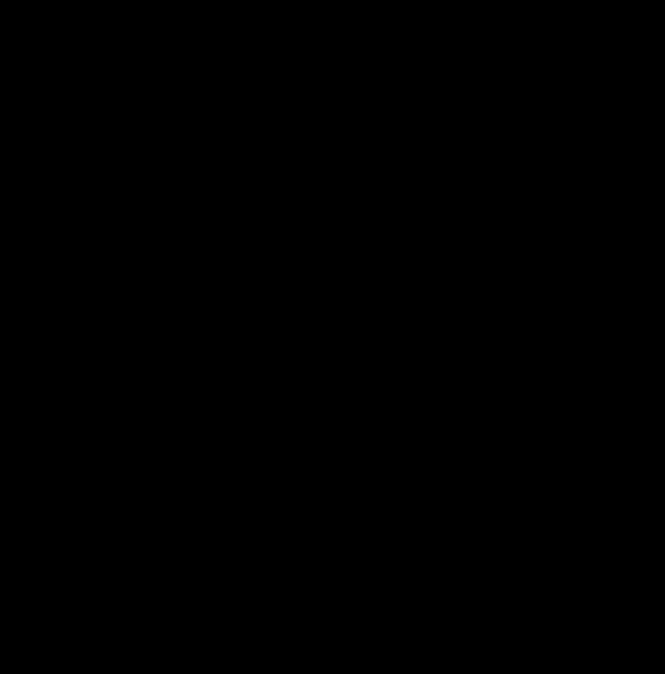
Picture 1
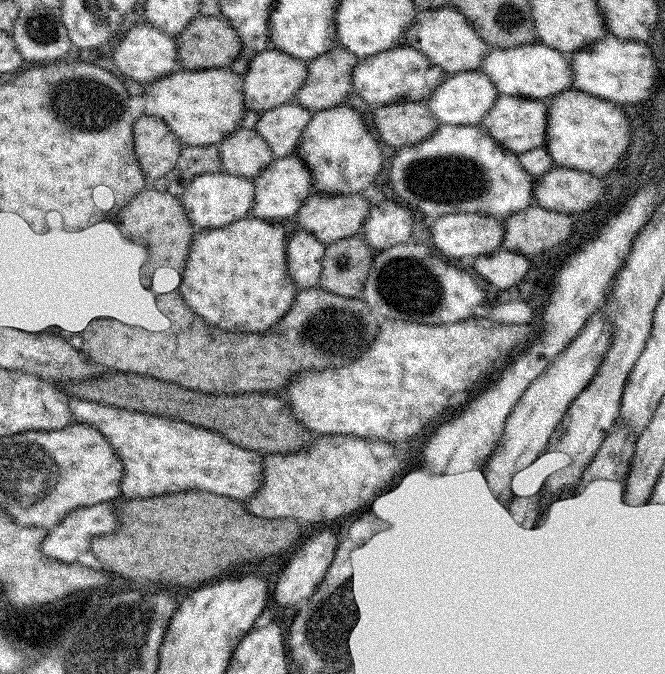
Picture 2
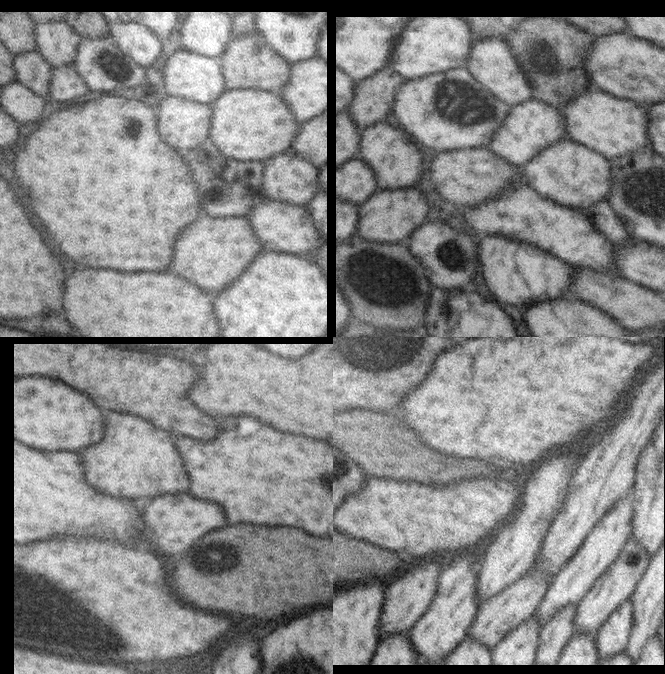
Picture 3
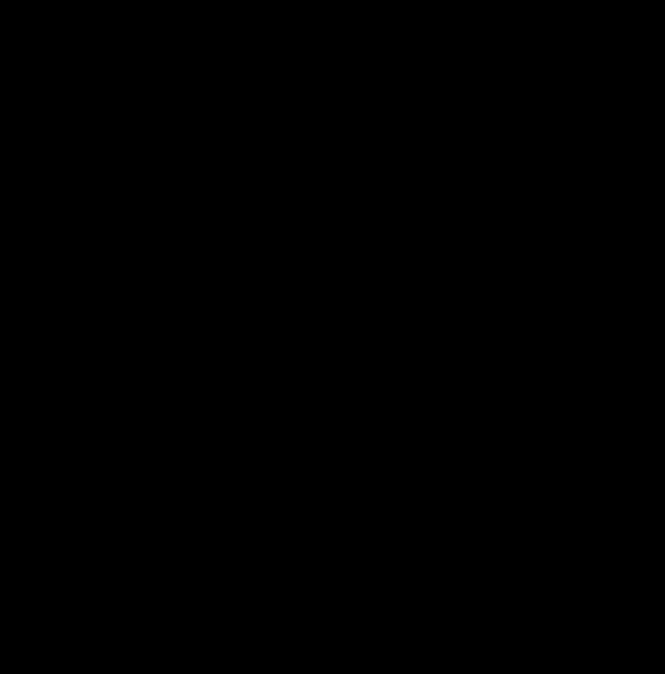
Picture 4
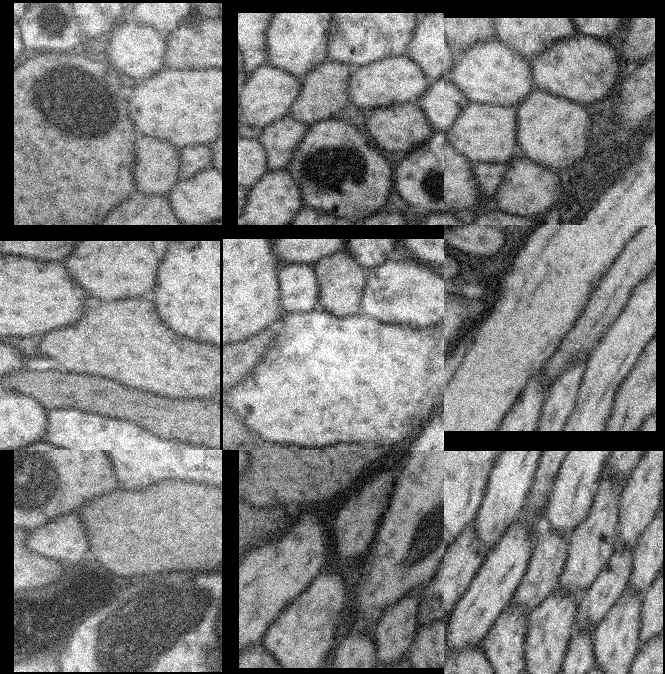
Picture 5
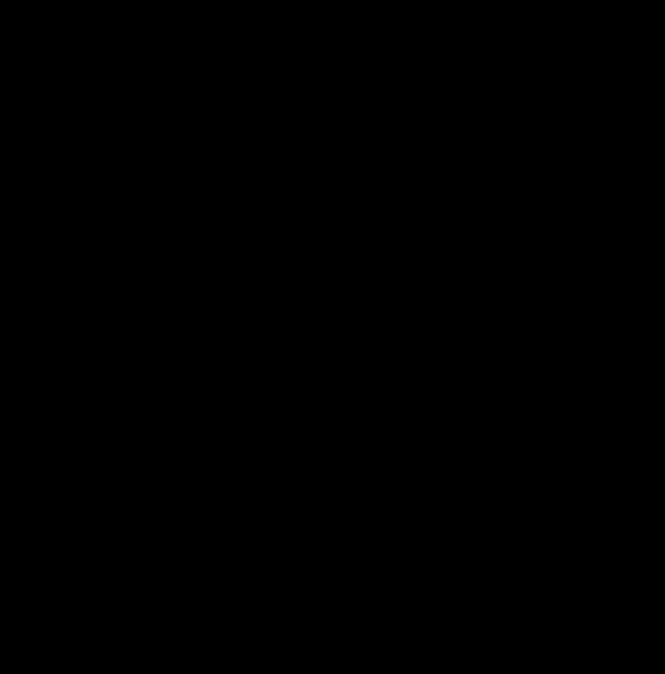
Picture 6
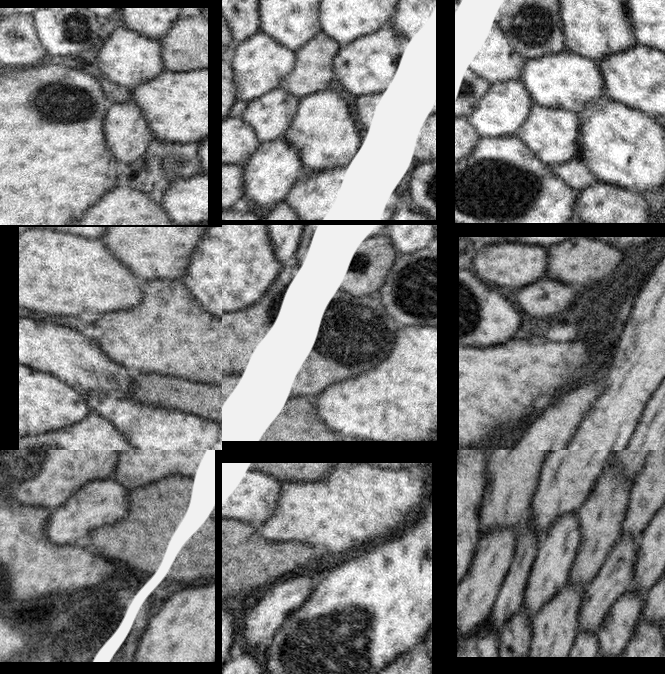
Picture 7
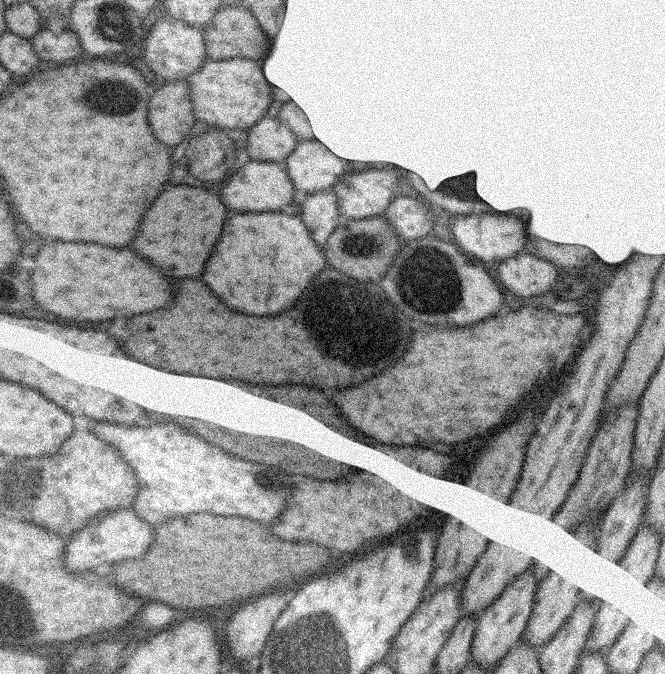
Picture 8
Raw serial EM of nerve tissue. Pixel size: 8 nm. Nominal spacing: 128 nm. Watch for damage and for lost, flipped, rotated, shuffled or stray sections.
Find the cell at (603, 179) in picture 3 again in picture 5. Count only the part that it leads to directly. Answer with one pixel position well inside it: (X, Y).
(484, 134)

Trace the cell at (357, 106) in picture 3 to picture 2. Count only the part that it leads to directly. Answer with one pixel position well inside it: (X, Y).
(330, 80)

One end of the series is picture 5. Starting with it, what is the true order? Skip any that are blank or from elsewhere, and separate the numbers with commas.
5, 2, 7, 8, 3

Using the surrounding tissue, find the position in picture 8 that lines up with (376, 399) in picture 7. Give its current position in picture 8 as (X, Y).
(377, 397)

